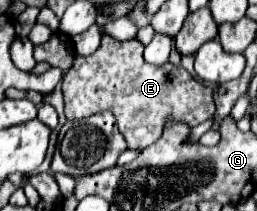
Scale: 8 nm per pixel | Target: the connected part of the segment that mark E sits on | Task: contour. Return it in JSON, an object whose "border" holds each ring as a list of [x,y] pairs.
{"border":[[[102,34],[100,48],[94,54],[76,56],[74,66],[62,80],[66,118],[80,120],[100,110],[110,110],[118,120],[118,130],[128,150],[142,150],[160,138],[166,116],[198,126],[216,114],[210,86],[194,80],[184,68],[170,62],[152,66],[142,58],[142,52],[144,46],[136,38],[120,42]]]}

